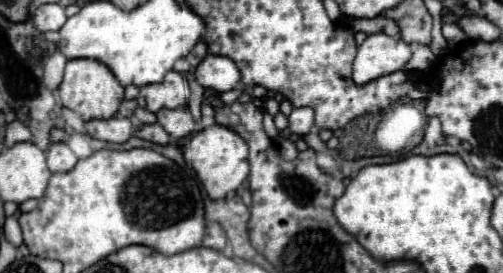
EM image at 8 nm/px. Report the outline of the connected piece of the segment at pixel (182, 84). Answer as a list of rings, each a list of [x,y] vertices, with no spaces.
[[[168,71],[162,83],[154,83],[154,85],[142,87],[136,101],[138,101],[138,105],[142,109],[158,113],[160,109],[186,107],[188,97],[190,97],[188,81],[180,73]]]

